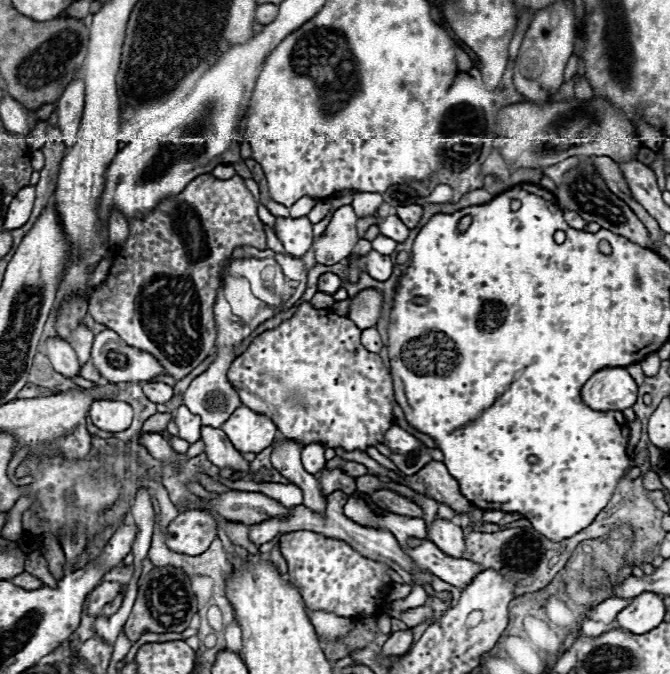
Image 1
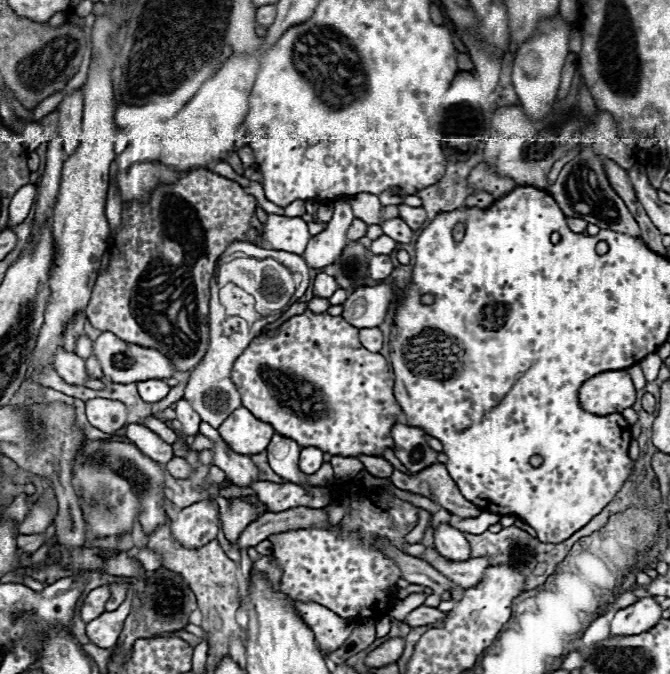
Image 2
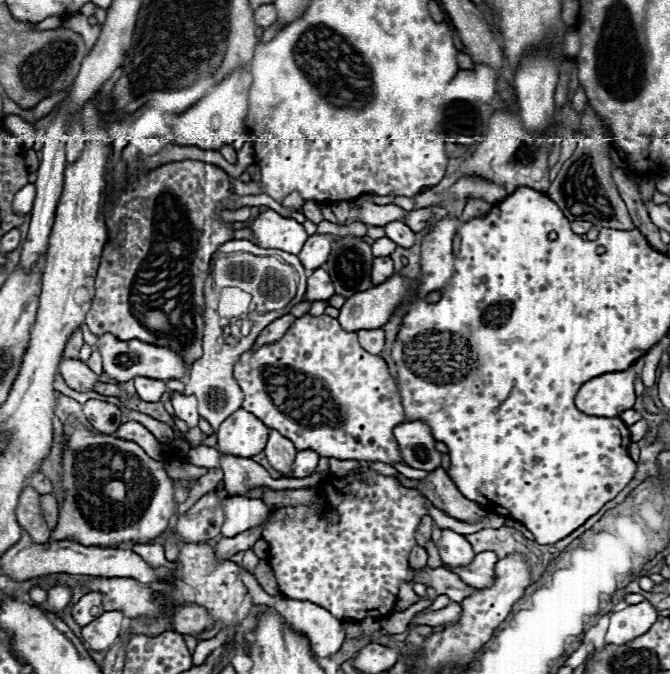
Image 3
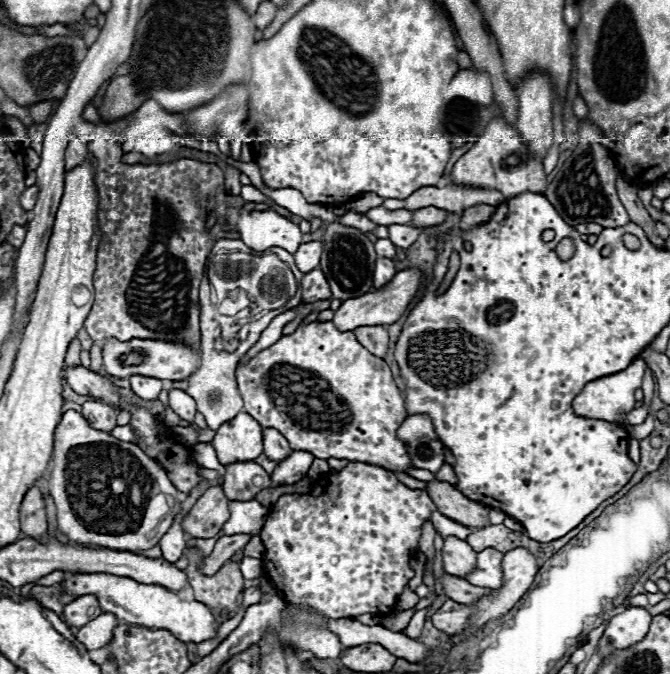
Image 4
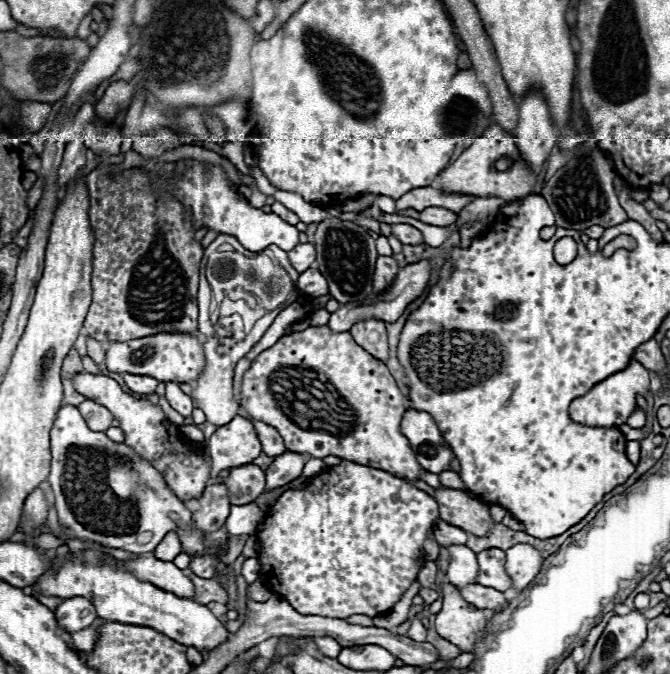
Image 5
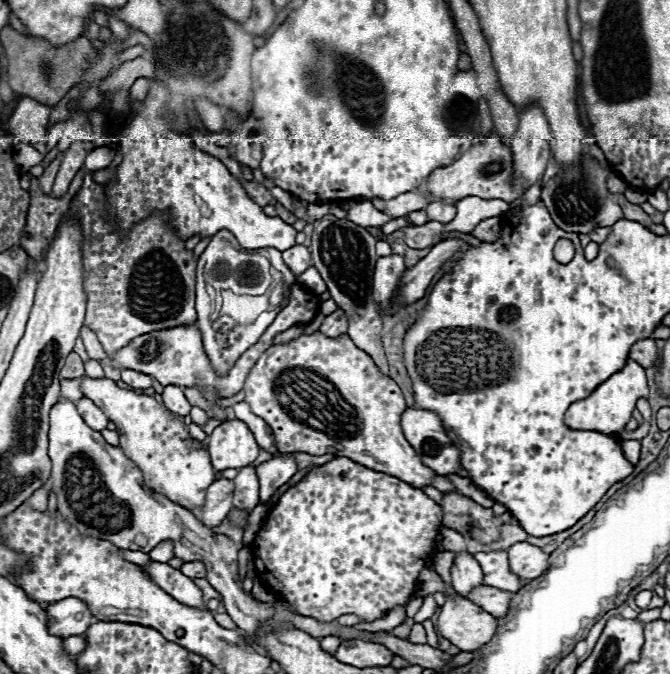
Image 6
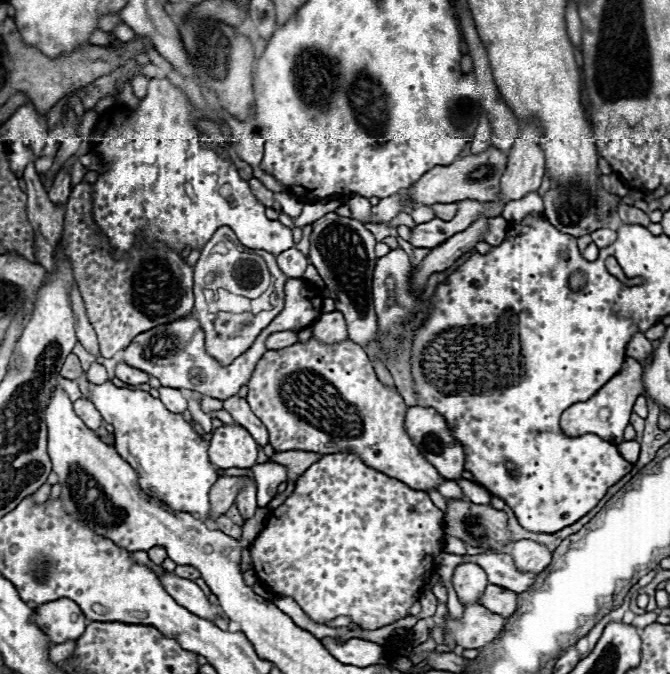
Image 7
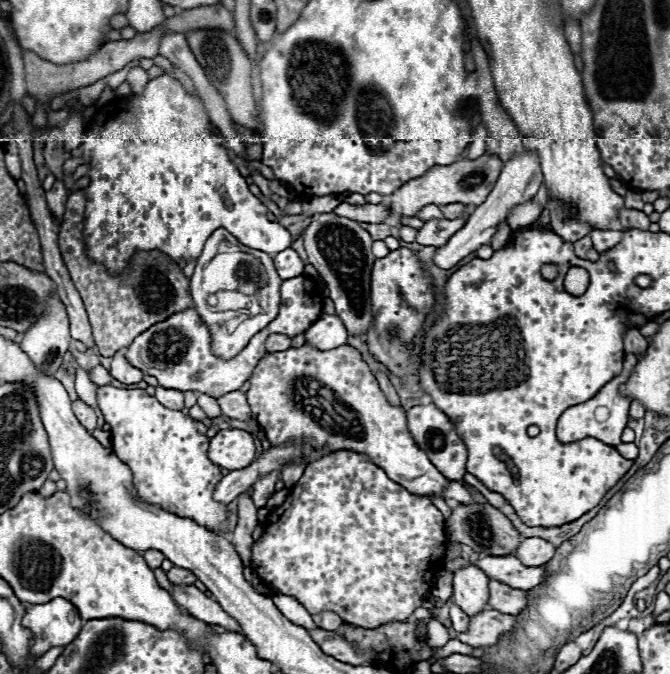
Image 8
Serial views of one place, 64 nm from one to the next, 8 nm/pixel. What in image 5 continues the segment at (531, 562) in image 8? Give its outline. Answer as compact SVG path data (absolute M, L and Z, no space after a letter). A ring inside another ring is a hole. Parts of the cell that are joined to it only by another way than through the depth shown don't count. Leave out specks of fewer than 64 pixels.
M516 544L506 550L506 572L512 580L512 596L520 594L540 572L544 558L528 544Z

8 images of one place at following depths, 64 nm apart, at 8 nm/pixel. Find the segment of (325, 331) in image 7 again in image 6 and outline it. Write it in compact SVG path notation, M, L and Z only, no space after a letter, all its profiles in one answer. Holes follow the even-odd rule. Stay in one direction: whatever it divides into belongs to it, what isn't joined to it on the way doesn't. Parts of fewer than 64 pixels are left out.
M336 310L330 316L326 316L326 320L320 326L320 332L324 332L330 338L342 336L348 332L348 316L344 316L344 312Z

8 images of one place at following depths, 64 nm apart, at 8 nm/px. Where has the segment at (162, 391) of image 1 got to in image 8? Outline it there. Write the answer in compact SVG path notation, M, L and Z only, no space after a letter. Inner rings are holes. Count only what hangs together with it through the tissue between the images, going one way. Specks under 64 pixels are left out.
M122 350L116 352L116 356L112 358L110 374L112 374L116 380L120 380L122 384L138 384L138 382L142 382L142 378L144 378L144 374L142 374L138 368L134 368L134 366L130 366L130 364L126 362L126 358L122 356Z

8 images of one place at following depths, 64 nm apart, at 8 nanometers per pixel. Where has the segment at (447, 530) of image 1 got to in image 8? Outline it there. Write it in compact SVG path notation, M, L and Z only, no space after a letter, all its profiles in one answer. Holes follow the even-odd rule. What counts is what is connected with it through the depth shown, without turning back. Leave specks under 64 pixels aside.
M474 564L456 570L452 598L466 614L478 614L488 602L488 576Z

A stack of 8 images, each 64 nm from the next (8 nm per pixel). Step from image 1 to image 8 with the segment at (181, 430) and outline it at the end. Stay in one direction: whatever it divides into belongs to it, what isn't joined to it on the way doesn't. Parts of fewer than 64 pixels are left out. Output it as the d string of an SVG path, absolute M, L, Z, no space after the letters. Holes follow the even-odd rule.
M156 388L156 398L160 404L164 404L170 410L182 410L184 408L184 392L170 390L170 388Z

